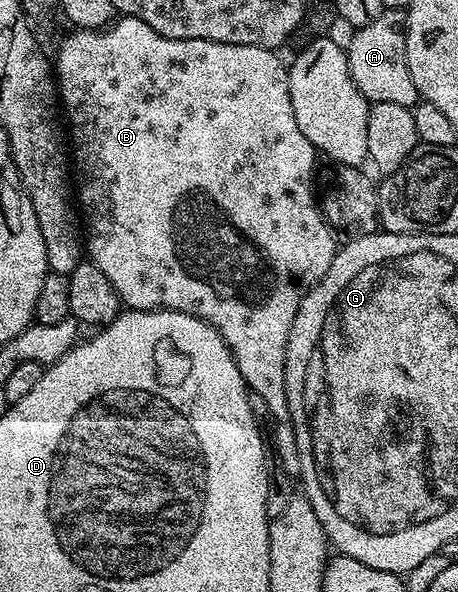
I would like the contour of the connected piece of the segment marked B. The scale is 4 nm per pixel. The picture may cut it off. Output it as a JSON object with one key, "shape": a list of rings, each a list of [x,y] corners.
{"shape":[[[121,16],[103,30],[79,30],[74,29],[73,34],[69,34],[61,42],[61,47],[55,54],[55,77],[59,91],[59,102],[63,107],[64,117],[67,119],[67,134],[71,139],[71,158],[75,163],[75,194],[79,199],[80,209],[83,211],[83,226],[87,231],[87,258],[95,263],[99,272],[111,280],[111,288],[120,296],[122,303],[131,310],[181,310],[185,314],[194,314],[197,318],[202,318],[207,324],[214,326],[219,332],[221,339],[229,346],[229,351],[233,354],[235,364],[239,372],[245,378],[245,384],[255,395],[256,401],[269,409],[269,414],[273,417],[273,442],[271,438],[271,450],[277,453],[276,461],[285,469],[285,473],[290,476],[300,475],[301,461],[299,460],[299,448],[295,444],[295,428],[291,420],[291,412],[287,404],[287,384],[285,383],[285,361],[287,360],[287,340],[291,336],[291,324],[295,324],[295,312],[299,312],[299,304],[303,296],[320,280],[327,268],[331,268],[331,260],[337,255],[339,242],[333,239],[333,234],[329,231],[329,226],[325,223],[325,218],[321,215],[321,210],[317,207],[317,198],[313,195],[313,186],[309,181],[313,178],[313,165],[319,159],[318,151],[313,149],[311,140],[303,136],[303,131],[299,129],[299,124],[295,121],[295,108],[291,108],[291,92],[289,91],[289,72],[286,63],[280,62],[274,51],[264,50],[258,46],[240,46],[239,44],[219,44],[211,40],[175,40],[174,38],[164,38],[155,32],[143,20]]]}

